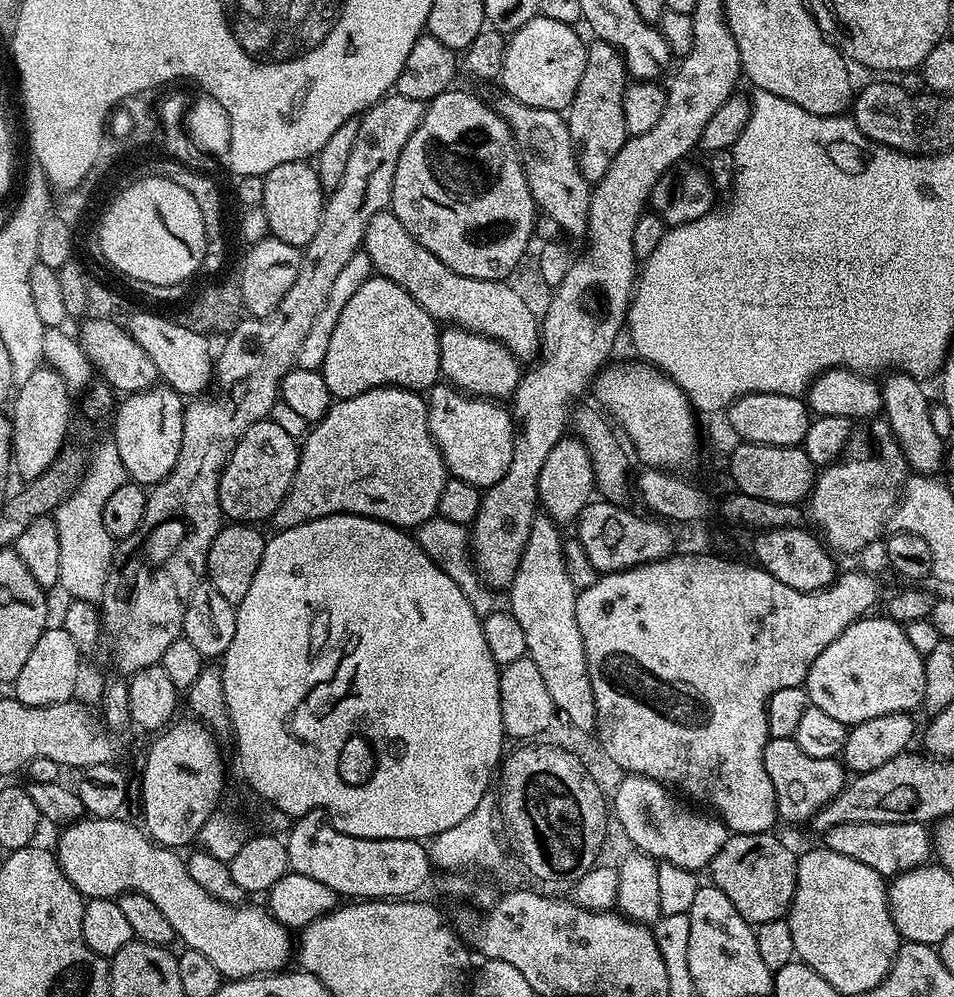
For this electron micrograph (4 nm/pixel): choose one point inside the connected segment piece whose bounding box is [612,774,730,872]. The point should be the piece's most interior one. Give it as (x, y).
(656, 824)

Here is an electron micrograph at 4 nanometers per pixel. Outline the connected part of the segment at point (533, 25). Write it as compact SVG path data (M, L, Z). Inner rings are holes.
M537 14L526 26L507 37L508 45L502 62L502 70L498 81L499 87L505 88L511 99L522 102L531 108L545 108L551 112L567 109L578 90L578 82L582 82L582 70L586 70L586 54L588 49L585 41L580 41L577 29L570 24L563 24L554 18L546 18Z

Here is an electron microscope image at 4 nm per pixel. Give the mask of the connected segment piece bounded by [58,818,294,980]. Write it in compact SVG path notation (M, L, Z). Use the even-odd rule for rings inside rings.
M83 818L75 824L67 825L60 832L60 848L58 859L60 868L70 878L70 882L81 896L85 898L115 898L121 892L141 892L166 914L170 926L176 931L179 943L184 948L198 950L198 954L206 954L214 966L228 980L243 980L249 976L275 974L285 967L288 955L293 955L294 940L290 937L289 929L275 920L267 907L235 908L235 903L219 900L212 896L194 878L190 878L188 865L182 859L179 851L157 846L139 827L127 824L124 818L98 820Z

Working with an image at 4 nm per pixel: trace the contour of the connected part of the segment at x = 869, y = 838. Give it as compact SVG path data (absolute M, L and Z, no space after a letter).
M846 822L823 833L823 847L854 858L885 878L923 865L930 856L930 832L925 825L906 822Z

